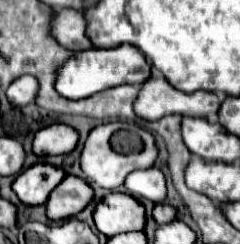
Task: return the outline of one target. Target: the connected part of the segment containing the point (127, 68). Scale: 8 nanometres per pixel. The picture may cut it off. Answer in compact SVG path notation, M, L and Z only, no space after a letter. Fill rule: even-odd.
M117 46L109 50L89 48L83 52L75 52L71 58L67 58L61 66L57 66L55 74L55 90L69 100L81 100L113 86L143 84L151 76L151 66L143 58L143 54L133 46Z

